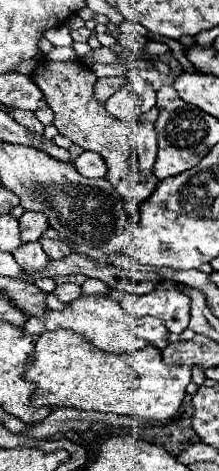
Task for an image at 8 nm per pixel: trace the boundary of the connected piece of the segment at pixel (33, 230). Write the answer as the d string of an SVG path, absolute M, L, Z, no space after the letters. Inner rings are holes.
M25 211L19 219L19 229L21 229L21 239L27 241L39 241L41 235L49 229L49 221L45 213L37 211Z

